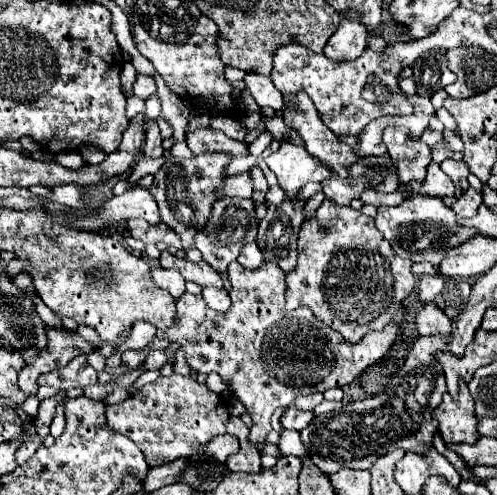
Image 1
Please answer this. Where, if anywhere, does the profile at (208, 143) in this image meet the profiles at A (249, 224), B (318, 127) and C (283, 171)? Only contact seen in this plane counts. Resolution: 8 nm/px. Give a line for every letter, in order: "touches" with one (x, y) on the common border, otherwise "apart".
A: apart
B: apart
C: apart

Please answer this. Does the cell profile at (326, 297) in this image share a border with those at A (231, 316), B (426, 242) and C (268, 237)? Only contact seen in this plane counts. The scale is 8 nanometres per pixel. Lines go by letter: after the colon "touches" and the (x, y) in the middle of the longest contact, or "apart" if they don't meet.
A: touches (327, 323)
B: touches (389, 243)
C: touches (296, 249)

